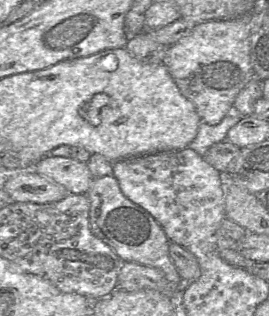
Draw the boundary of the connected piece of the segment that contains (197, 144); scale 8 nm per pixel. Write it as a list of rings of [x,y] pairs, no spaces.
[[[233,106],[230,108],[222,121],[217,125],[209,125],[201,121],[196,137],[187,148],[192,149],[204,157],[208,149],[213,144],[224,141],[226,139],[229,129],[236,125],[242,117],[243,116],[241,116],[238,110]]]

